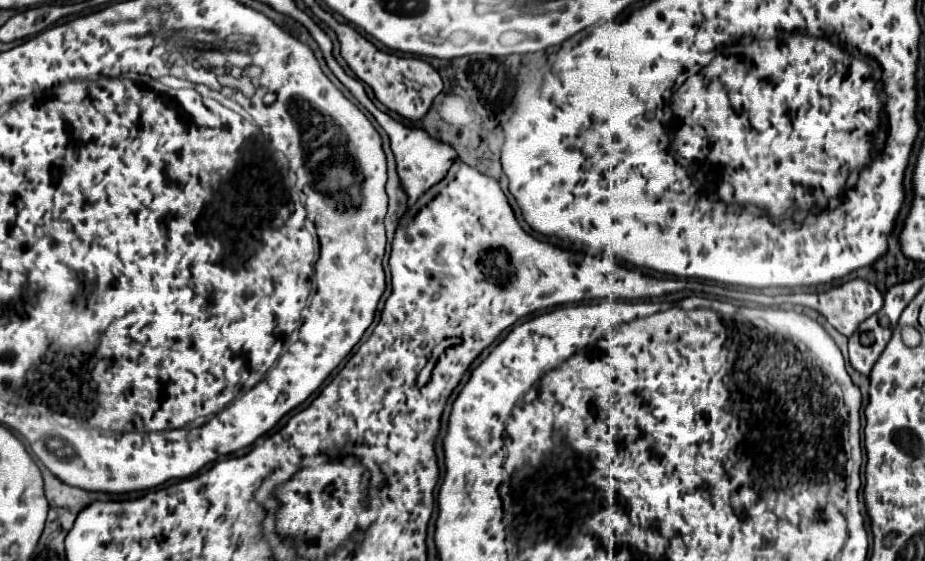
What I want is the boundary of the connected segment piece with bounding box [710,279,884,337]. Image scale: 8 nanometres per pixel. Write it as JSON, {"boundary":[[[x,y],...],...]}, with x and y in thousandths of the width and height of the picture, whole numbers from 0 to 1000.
{"boundary":[[[921,497],[910,504],[908,512],[899,512],[893,522],[858,522],[858,526],[845,526],[845,529],[824,529],[824,526],[815,526],[815,522],[802,522],[796,515],[785,515],[785,512],[768,512],[768,519],[772,519],[772,526],[783,526],[783,529],[791,529],[791,533],[800,533],[800,537],[815,537],[815,540],[826,540],[826,544],[841,544],[841,540],[856,540],[856,544],[869,544],[876,551],[886,554],[895,576],[908,590],[910,597],[919,601],[928,579],[932,572],[936,572],[941,561],[949,558],[956,544],[956,526],[949,519],[949,512],[945,504],[938,504],[934,497]]]}

